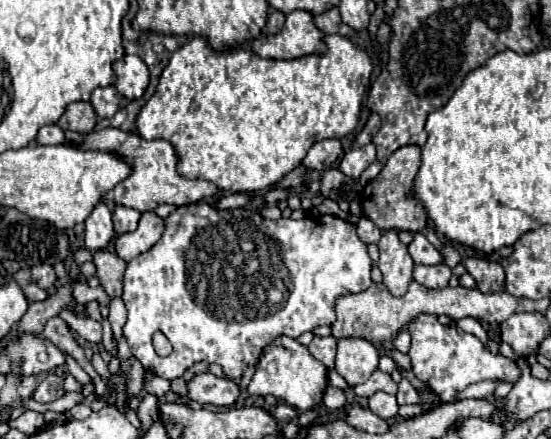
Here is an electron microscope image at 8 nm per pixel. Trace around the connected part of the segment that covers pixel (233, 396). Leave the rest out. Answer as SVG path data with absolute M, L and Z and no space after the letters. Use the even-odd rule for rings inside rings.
M211 372L195 376L187 382L189 398L199 404L231 406L239 400L239 384L229 378L215 378Z

